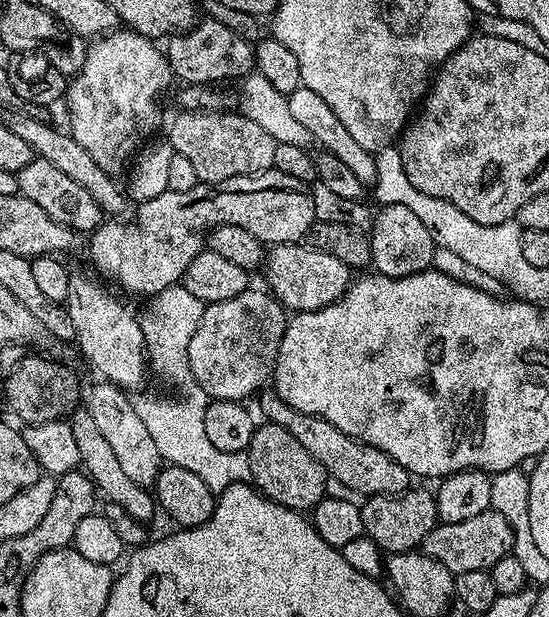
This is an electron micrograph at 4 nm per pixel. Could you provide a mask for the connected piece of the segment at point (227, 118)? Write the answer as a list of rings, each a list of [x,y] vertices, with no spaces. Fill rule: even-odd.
[[[183,110],[171,124],[169,143],[175,147],[175,154],[189,158],[197,170],[197,178],[205,184],[216,184],[225,178],[256,176],[271,168],[275,139],[257,122],[248,116],[235,112],[199,112]]]

